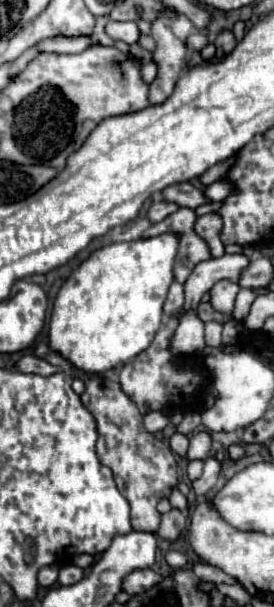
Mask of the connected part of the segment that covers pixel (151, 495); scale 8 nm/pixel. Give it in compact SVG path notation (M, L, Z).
M93 376L85 382L81 400L97 422L97 456L103 466L111 468L117 490L131 506L133 530L155 532L161 518L157 512L157 502L167 498L177 486L177 462L171 448L143 428L141 412L137 412L133 400L125 396L119 382L105 380L103 376Z

